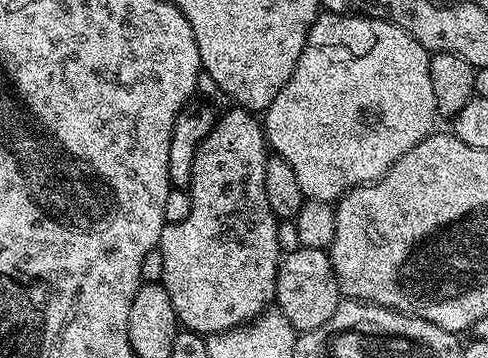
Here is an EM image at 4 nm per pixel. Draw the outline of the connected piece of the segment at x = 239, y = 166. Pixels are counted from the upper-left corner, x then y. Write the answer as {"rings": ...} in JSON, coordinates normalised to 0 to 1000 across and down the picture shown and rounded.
{"rings":[[[502,304],[477,307],[449,318],[422,391],[406,402],[408,436],[447,433],[447,466],[455,475],[447,556],[400,553],[393,595],[385,595],[377,617],[342,623],[322,684],[336,718],[330,793],[344,830],[352,830],[367,905],[416,941],[510,905],[564,844],[570,740],[580,709],[570,682],[574,623],[557,595],[557,573],[549,573],[549,539],[541,539],[541,472],[549,441],[545,369],[527,318]]]}

